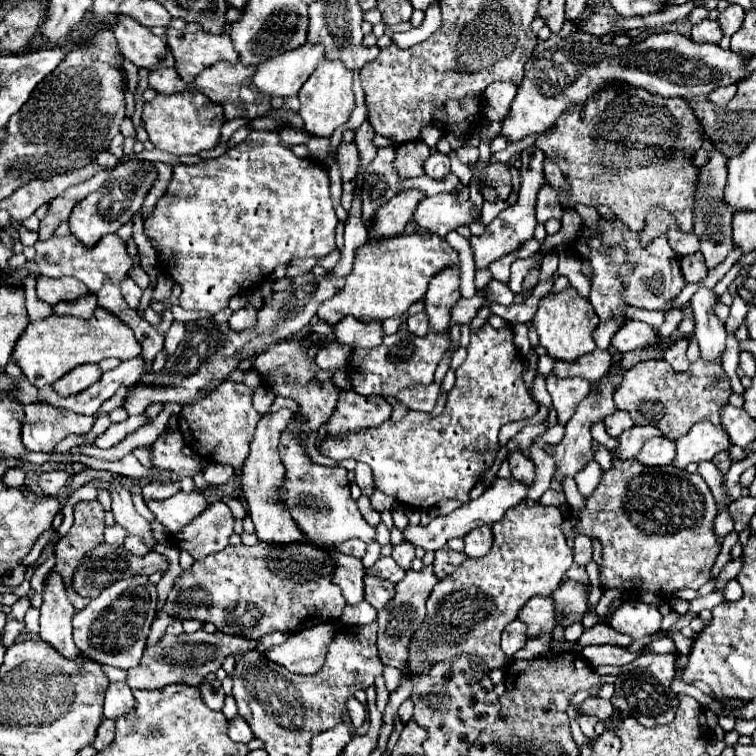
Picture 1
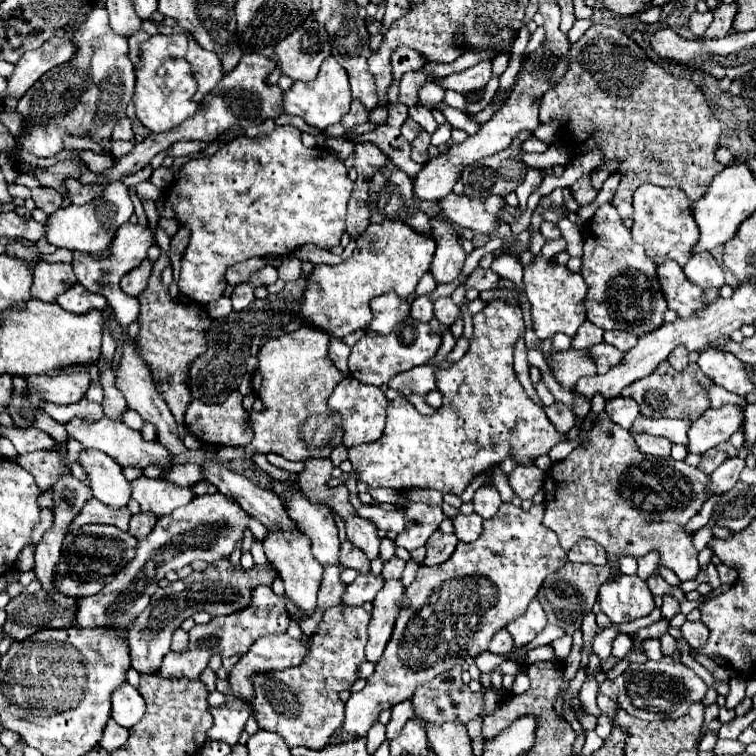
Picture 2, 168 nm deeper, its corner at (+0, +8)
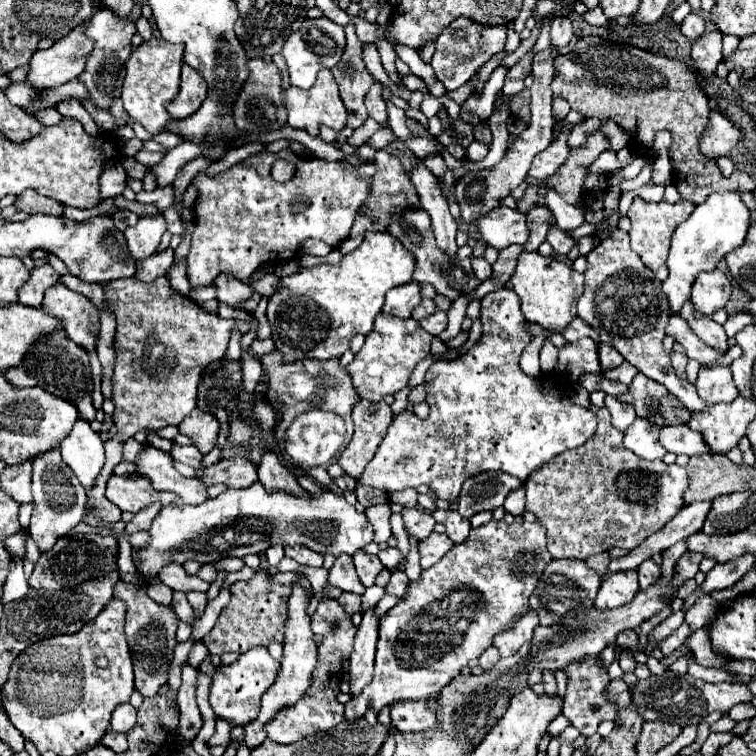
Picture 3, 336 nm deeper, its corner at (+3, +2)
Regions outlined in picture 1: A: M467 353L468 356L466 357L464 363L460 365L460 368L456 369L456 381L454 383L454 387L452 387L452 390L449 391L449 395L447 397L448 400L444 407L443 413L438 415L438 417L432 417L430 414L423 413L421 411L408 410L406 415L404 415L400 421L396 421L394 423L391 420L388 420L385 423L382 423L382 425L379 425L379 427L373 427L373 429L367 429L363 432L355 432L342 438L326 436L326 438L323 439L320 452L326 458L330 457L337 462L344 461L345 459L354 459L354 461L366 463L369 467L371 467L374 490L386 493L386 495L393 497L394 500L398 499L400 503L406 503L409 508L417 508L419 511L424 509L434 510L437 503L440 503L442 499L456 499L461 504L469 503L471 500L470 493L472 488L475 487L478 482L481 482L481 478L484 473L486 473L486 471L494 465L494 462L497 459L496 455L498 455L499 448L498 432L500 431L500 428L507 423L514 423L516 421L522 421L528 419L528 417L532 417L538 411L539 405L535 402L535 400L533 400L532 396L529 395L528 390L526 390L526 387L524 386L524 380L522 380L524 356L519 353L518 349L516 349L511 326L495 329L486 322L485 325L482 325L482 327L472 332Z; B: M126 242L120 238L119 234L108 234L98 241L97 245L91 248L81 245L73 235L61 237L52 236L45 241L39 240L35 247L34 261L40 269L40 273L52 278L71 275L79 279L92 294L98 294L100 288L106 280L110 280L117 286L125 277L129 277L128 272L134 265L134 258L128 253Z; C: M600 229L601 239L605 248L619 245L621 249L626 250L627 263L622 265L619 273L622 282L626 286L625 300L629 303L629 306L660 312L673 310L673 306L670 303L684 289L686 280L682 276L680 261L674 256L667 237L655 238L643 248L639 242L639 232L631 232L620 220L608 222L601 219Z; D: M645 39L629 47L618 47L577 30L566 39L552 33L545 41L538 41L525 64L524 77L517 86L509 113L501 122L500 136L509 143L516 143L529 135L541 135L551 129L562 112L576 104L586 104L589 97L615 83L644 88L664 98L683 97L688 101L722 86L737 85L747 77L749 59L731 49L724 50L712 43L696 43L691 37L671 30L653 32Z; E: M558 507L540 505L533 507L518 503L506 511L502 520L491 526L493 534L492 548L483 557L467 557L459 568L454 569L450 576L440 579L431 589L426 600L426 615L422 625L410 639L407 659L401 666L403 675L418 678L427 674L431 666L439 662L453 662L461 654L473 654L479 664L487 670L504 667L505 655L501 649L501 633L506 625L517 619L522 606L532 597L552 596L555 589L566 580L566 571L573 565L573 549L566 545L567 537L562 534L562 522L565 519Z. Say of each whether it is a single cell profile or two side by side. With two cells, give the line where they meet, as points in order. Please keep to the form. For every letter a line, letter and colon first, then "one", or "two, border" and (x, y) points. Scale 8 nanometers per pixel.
A: one
B: one
C: one
D: one
E: one

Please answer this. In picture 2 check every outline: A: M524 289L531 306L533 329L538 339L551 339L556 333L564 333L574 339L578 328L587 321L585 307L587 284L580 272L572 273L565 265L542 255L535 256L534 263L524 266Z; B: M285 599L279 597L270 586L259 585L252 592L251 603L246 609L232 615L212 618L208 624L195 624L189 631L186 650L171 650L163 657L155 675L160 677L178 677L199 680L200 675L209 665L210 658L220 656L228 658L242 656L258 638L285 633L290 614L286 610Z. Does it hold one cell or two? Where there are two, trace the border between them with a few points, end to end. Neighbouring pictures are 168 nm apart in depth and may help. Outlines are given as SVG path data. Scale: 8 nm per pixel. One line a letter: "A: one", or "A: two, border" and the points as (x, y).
A: one
B: one

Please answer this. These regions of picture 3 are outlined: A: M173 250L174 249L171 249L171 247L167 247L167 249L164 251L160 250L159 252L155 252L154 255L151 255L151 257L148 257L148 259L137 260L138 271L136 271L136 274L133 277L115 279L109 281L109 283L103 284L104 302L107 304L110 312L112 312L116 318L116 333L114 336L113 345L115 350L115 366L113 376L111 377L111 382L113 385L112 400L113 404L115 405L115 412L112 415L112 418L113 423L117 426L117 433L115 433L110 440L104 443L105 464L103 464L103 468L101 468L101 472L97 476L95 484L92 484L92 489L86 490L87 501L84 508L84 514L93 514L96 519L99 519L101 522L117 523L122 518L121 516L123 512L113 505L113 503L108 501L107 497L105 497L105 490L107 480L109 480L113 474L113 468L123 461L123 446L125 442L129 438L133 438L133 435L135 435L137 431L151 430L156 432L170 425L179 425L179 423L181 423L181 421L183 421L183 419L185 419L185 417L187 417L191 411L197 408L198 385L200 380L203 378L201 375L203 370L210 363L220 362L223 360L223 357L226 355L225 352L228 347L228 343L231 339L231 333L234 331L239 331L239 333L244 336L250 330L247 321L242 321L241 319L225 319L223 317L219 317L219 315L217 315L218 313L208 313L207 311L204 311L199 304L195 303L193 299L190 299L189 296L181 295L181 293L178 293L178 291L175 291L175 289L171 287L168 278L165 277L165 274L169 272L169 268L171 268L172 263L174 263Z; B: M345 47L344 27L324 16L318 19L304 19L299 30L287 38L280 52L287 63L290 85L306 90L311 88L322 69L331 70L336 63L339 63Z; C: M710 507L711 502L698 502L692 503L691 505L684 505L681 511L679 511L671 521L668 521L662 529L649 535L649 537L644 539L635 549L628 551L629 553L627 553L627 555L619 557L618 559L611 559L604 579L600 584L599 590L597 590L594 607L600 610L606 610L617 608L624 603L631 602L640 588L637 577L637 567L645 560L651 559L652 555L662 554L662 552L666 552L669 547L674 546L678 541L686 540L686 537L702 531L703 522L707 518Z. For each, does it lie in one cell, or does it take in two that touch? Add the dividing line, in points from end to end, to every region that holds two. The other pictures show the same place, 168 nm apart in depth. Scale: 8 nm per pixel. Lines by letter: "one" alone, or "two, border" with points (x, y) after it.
A: two, border (133, 276), (143, 281), (150, 281), (161, 275), (164, 276)
B: one
C: two, border (635, 570), (622, 569), (607, 572)

